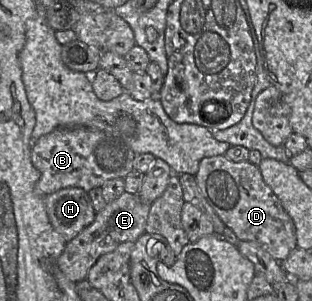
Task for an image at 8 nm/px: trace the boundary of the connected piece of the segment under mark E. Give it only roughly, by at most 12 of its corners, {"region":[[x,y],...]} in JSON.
{"region":[[125,191],[66,243],[60,270],[86,280],[101,255],[145,233],[150,206]]}

